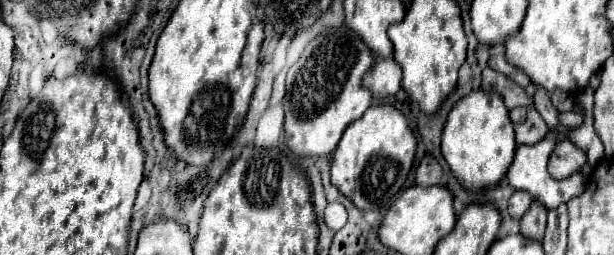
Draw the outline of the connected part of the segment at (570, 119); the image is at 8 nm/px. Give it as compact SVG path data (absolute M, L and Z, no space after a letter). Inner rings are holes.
M568 112L568 114L560 114L560 124L564 128L578 128L582 124L582 114L578 112Z

